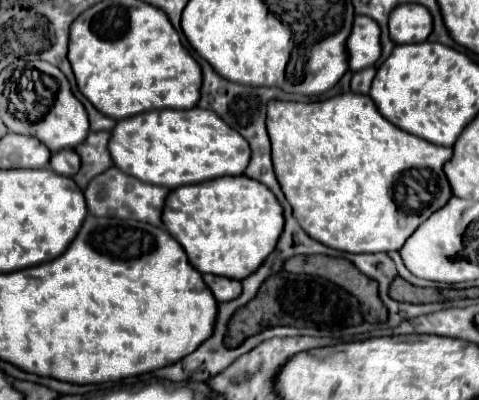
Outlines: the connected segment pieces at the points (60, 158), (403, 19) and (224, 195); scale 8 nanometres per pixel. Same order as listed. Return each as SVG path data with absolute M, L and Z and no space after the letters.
M60 150L50 158L50 168L62 176L74 176L80 170L80 156L76 150Z
M400 4L392 10L388 26L396 44L424 42L432 32L432 16L422 4Z
M242 174L242 176L216 178L216 180L194 184L194 186L190 184L190 186L174 188L166 198L162 222L166 230L182 244L182 248L186 250L190 258L190 264L198 272L244 280L264 264L268 254L274 252L278 238L284 230L284 208L280 206L276 196L268 190L268 186Z

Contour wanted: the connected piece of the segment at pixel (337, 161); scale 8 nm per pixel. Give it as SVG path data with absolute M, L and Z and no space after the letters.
M338 94L322 102L268 102L272 162L282 192L304 232L328 248L362 254L400 250L408 236L452 198L444 164L452 148L430 144L388 122L370 96Z

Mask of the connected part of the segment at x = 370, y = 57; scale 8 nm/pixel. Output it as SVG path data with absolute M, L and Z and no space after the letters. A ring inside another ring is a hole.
M356 16L352 34L348 38L350 52L350 70L358 72L372 66L380 54L380 26L370 16Z

